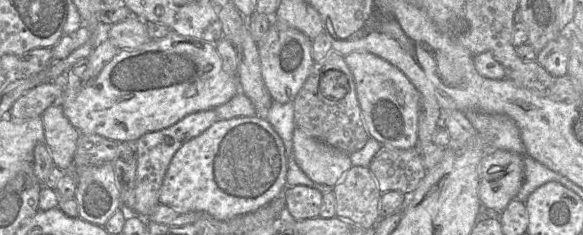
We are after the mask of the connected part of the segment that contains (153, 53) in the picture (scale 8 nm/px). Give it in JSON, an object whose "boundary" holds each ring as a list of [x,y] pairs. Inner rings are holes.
{"boundary":[[[171,30],[165,37],[151,38],[136,49],[119,50],[73,100],[59,104],[81,134],[97,134],[115,141],[136,142],[144,134],[170,127],[191,113],[223,105],[239,92],[237,76],[231,76],[223,69],[216,44],[182,36]]]}

